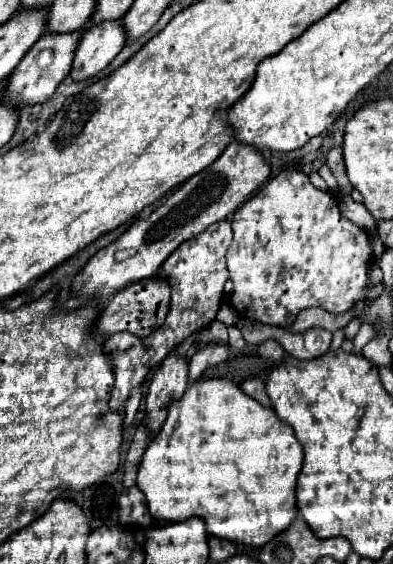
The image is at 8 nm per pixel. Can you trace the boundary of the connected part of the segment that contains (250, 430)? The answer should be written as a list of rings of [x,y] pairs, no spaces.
[[[202,379],[190,383],[180,401],[170,403],[168,419],[146,449],[136,481],[156,521],[176,523],[188,517],[200,517],[210,535],[264,547],[296,519],[296,479],[302,461],[304,451],[292,427],[278,419],[272,407],[260,405],[228,379]]]

